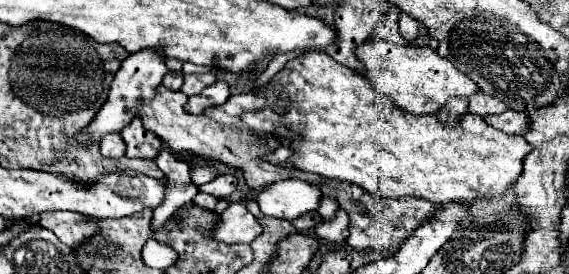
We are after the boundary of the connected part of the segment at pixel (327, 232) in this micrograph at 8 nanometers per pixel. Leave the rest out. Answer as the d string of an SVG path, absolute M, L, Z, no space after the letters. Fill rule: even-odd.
M339 209L337 215L335 215L335 221L319 223L316 226L316 235L319 239L327 241L327 243L339 245L339 243L343 243L349 237L349 227L347 225L349 225L347 213L343 213L343 209Z

